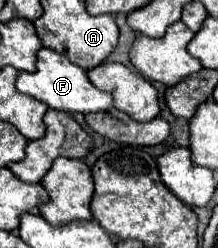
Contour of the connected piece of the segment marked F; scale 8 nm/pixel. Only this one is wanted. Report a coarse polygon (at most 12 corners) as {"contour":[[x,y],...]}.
{"contour":[[40,48],[36,72],[16,88],[54,110],[100,112],[112,94],[96,90],[66,56]]}

